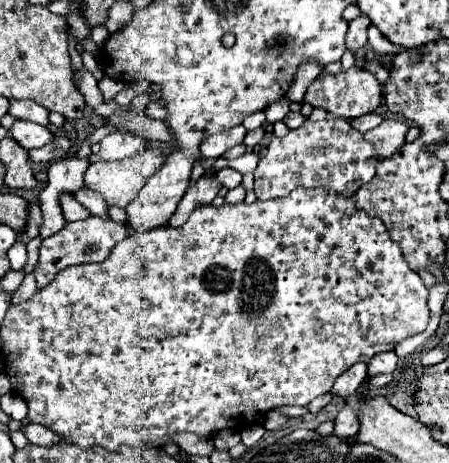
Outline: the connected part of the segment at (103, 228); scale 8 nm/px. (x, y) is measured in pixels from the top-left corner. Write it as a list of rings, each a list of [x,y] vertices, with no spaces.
[[[89,216],[85,220],[77,222],[67,222],[57,234],[45,238],[39,246],[39,260],[35,264],[35,280],[37,280],[37,290],[45,288],[59,270],[73,266],[73,264],[87,264],[87,262],[103,262],[111,250],[127,236],[127,230],[113,222],[113,220],[101,220],[95,216]]]

